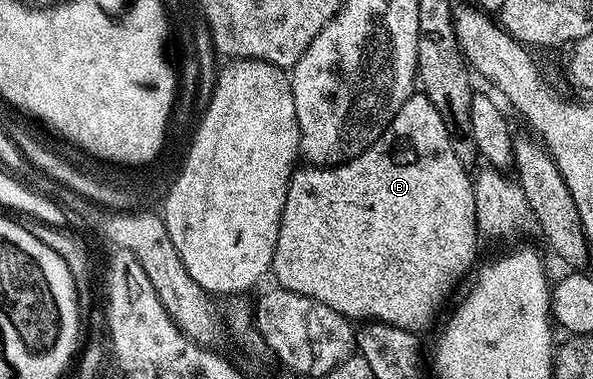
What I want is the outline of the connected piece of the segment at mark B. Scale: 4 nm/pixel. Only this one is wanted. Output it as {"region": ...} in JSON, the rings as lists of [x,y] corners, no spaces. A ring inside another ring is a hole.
{"region":[[[413,92],[412,96],[406,99],[406,103],[402,103],[398,115],[394,115],[384,134],[369,149],[362,151],[362,155],[350,159],[344,165],[321,167],[305,164],[293,173],[290,187],[286,191],[286,207],[282,211],[282,219],[278,227],[278,243],[274,247],[274,259],[270,270],[271,276],[273,278],[276,276],[275,284],[286,291],[313,297],[316,301],[326,303],[326,307],[338,311],[343,317],[355,319],[357,322],[360,320],[360,323],[381,321],[409,331],[426,328],[435,319],[436,308],[443,303],[444,296],[452,289],[452,284],[459,277],[467,278],[470,270],[477,264],[475,191],[473,178],[468,172],[469,170],[458,161],[453,148],[450,147],[450,135],[447,134],[446,123],[443,122],[437,107],[434,107],[434,103],[423,92]]]}

